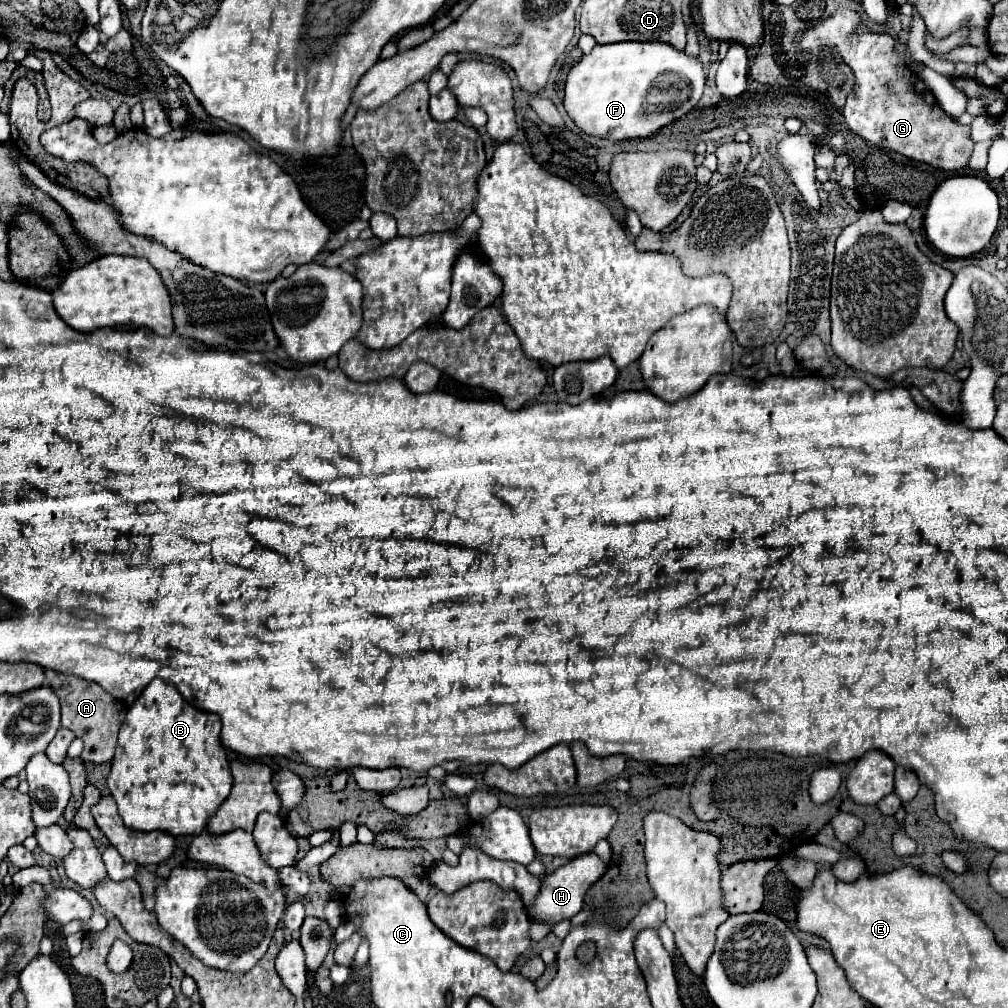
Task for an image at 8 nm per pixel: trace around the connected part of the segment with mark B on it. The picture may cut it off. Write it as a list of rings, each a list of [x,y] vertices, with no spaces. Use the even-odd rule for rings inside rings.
[[[152,681],[128,709],[118,733],[118,747],[108,775],[108,789],[118,805],[126,827],[136,831],[166,831],[178,835],[198,835],[206,829],[210,817],[230,795],[232,775],[226,751],[220,743],[220,717],[194,709],[184,697],[164,681]]]

